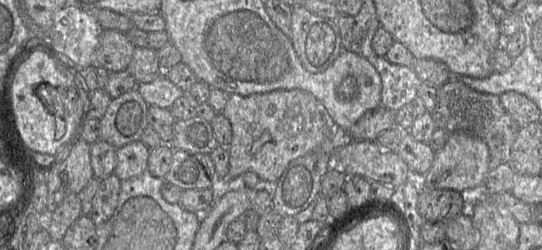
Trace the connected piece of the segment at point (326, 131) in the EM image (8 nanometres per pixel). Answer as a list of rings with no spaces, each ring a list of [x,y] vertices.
[[[290,89],[290,90],[274,90],[265,93],[257,93],[249,96],[242,96],[239,94],[231,94],[230,99],[225,107],[225,109],[221,112],[223,115],[230,121],[232,126],[232,141],[229,145],[229,173],[228,179],[233,179],[235,177],[239,177],[248,171],[255,172],[259,178],[263,181],[264,186],[273,186],[276,182],[280,180],[284,172],[287,170],[289,165],[297,160],[298,158],[313,152],[315,150],[321,150],[328,155],[333,155],[333,166],[334,166],[334,121],[328,114],[324,105],[318,101],[311,93],[301,90],[301,89]]]

